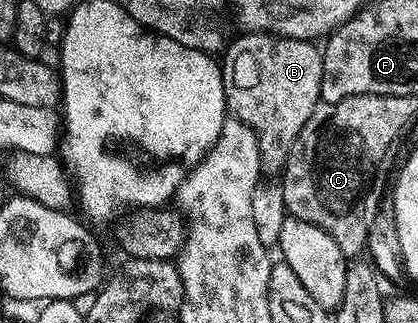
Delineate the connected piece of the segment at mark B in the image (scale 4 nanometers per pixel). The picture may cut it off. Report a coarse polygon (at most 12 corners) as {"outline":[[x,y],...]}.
{"outline":[[257,31],[221,56],[225,109],[284,171],[322,51]]}

